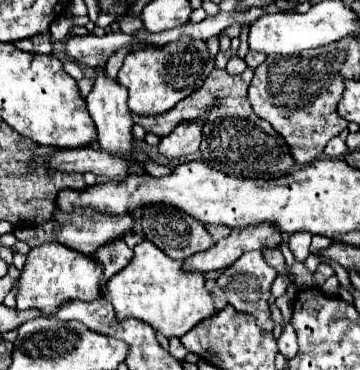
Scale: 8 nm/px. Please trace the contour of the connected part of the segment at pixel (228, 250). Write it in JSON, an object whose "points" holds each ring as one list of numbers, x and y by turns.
{"points":[[261,226,261,230,231,230,231,234,219,240,213,248,205,252,197,252,183,260,185,272,213,272,233,264,243,252,261,250,261,248,277,248,281,238,277,238,277,230,271,226]]}

